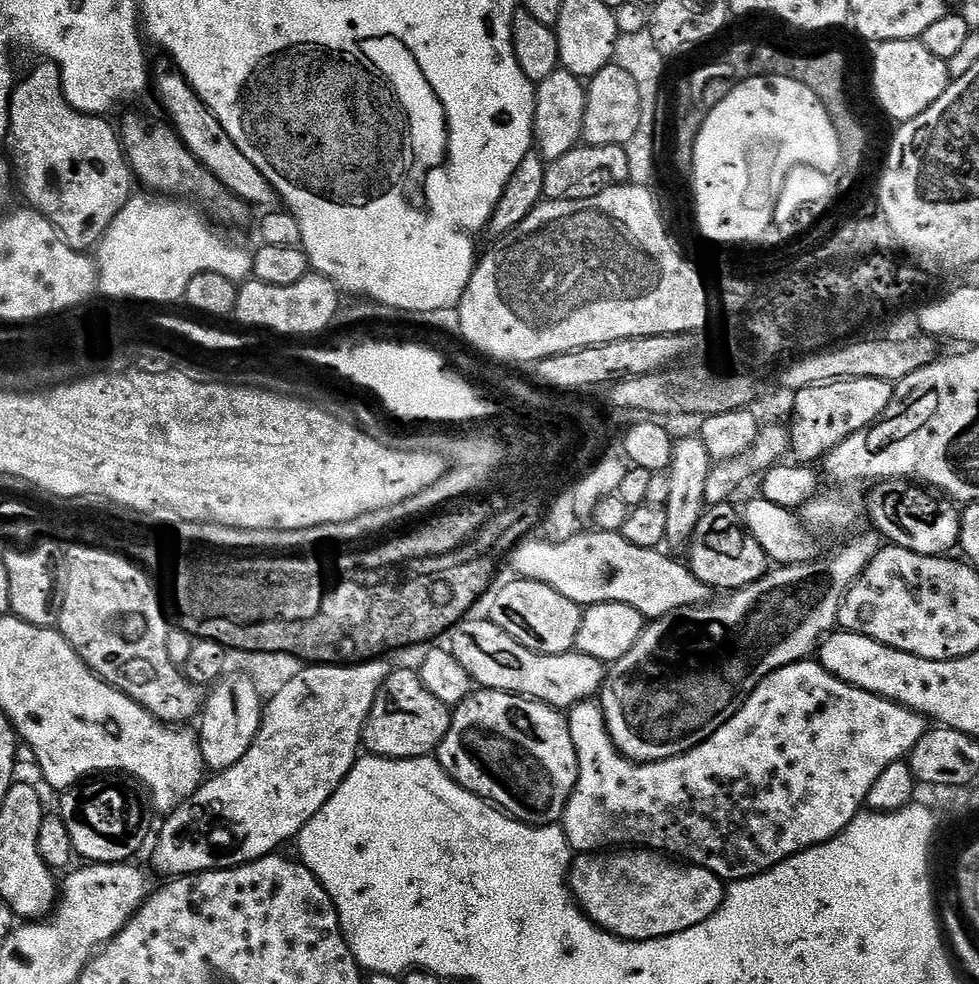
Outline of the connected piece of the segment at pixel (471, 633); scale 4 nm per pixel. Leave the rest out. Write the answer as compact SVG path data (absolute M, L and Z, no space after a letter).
M465 618L450 629L450 637L452 636L450 650L454 654L454 658L458 658L462 670L466 670L466 674L470 674L473 685L484 690L512 692L515 696L528 696L532 700L561 710L570 709L575 704L591 701L604 687L606 666L598 658L590 658L586 654L575 650L560 654L538 653L528 649L522 642L516 641L489 618L483 618L483 620L472 619Z

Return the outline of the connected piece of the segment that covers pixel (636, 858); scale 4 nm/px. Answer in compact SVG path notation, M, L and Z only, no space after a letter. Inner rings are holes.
M628 846L623 850L601 850L577 855L568 869L568 886L581 912L601 930L623 940L657 940L690 930L690 926L698 926L698 922L706 922L706 918L710 918L710 914L714 914L724 900L726 884L710 870L699 868L697 864L683 864L647 848Z

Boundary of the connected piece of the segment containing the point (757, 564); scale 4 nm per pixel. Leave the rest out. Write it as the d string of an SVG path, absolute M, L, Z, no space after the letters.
M725 502L722 504L711 505L705 511L704 517L698 522L698 526L692 535L692 543L686 549L686 564L694 577L706 583L713 590L735 590L745 588L754 582L758 582L770 570L770 559L764 553L762 546L755 541L755 538L748 533L742 523L742 516L739 511L732 509L731 503Z

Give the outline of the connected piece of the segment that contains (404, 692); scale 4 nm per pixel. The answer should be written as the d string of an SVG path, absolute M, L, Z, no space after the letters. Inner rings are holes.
M415 667L400 668L389 671L382 690L378 690L378 698L368 715L368 721L364 727L362 744L373 756L385 756L391 760L409 760L419 756L432 756L440 743L446 738L446 734L452 725L452 714L449 705L438 702L426 686L422 686L422 678Z

